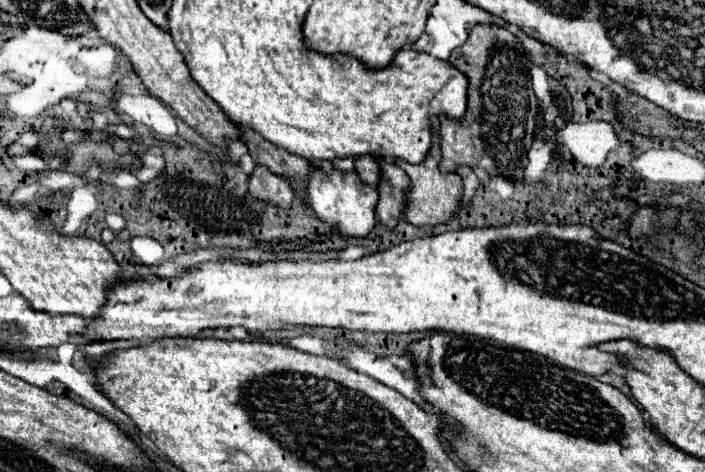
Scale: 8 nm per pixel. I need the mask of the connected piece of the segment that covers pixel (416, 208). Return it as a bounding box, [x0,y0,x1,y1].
[396,130,462,226]

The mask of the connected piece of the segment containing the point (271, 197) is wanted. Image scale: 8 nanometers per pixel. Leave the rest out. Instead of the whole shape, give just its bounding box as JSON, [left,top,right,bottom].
[250,164,294,208]

